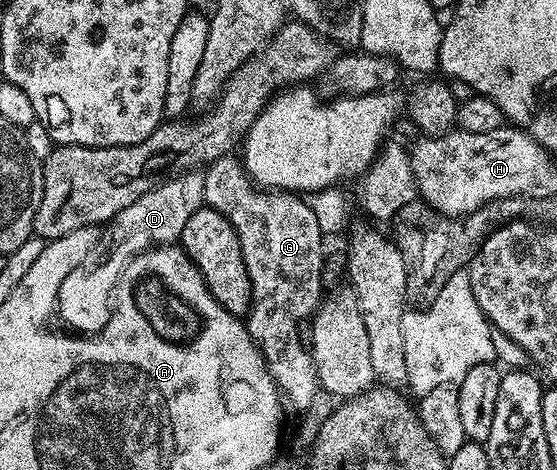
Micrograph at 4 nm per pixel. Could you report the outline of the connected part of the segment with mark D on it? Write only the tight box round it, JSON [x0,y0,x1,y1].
[56,170,204,334]

